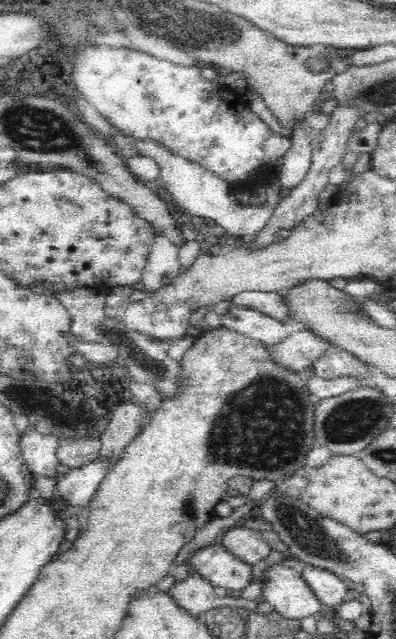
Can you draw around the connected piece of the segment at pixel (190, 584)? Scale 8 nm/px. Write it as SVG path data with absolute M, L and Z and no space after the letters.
M191 570L184 581L174 583L169 592L177 600L181 608L189 610L193 616L202 617L207 610L223 607L236 608L235 603L223 603L213 590L213 584L197 571Z

